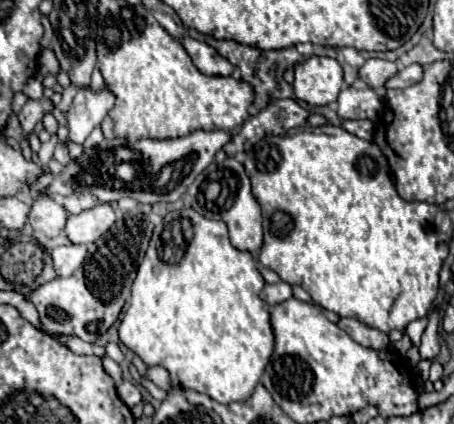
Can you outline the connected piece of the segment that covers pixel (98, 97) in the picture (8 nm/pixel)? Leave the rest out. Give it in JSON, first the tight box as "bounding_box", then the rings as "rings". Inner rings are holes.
{"bounding_box":[66,86,114,144],"rings":[[[104,86],[102,90],[92,90],[80,88],[78,94],[74,96],[74,102],[66,114],[68,118],[68,130],[70,130],[70,140],[76,144],[84,144],[88,134],[102,124],[104,116],[108,110],[114,106],[114,94]]]}

